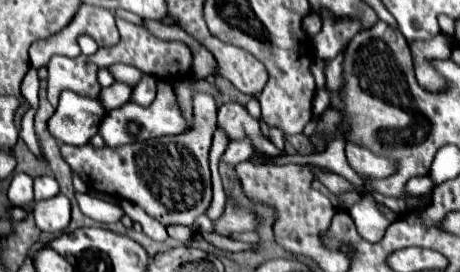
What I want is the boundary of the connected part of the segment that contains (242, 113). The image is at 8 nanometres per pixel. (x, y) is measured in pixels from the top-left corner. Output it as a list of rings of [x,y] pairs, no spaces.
[[[229,102],[223,104],[217,111],[217,126],[222,126],[232,140],[240,140],[242,136],[250,136],[254,144],[258,144],[258,152],[268,156],[282,156],[284,150],[278,150],[268,138],[260,132],[260,122],[248,114],[242,104]]]

